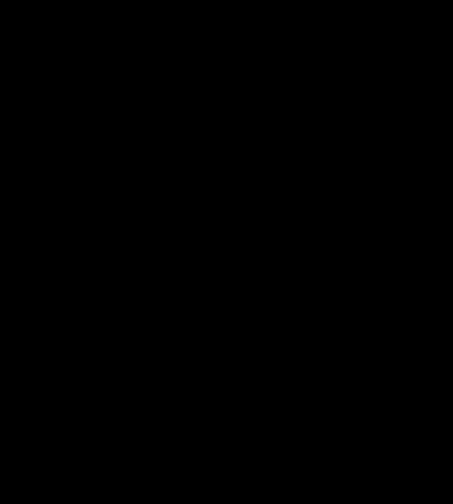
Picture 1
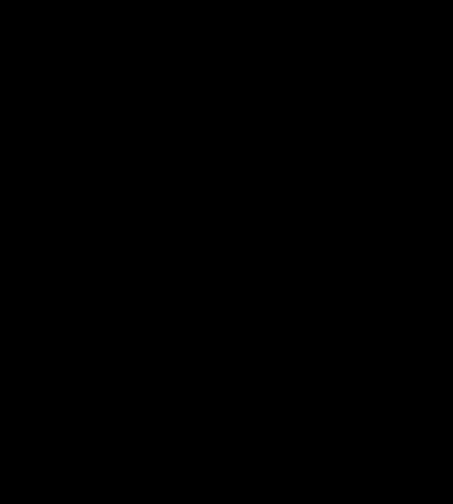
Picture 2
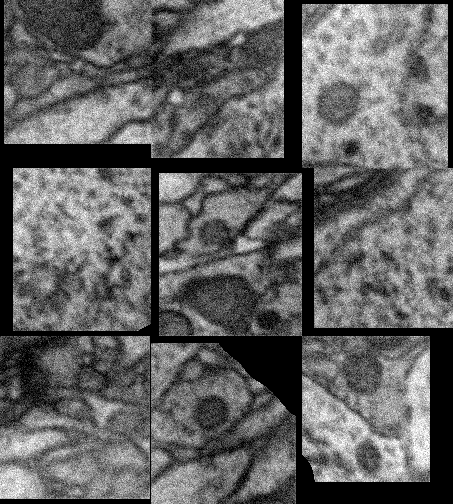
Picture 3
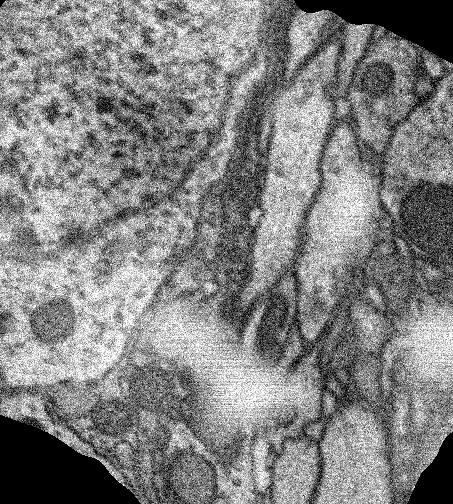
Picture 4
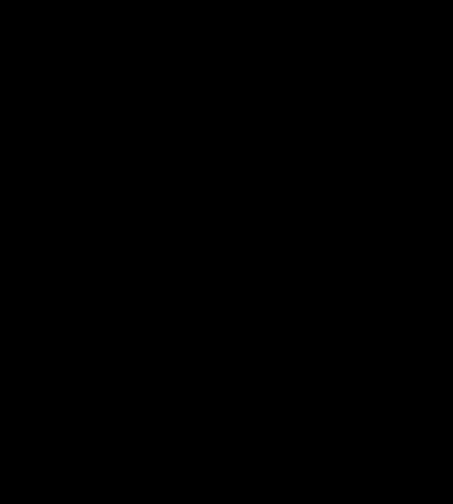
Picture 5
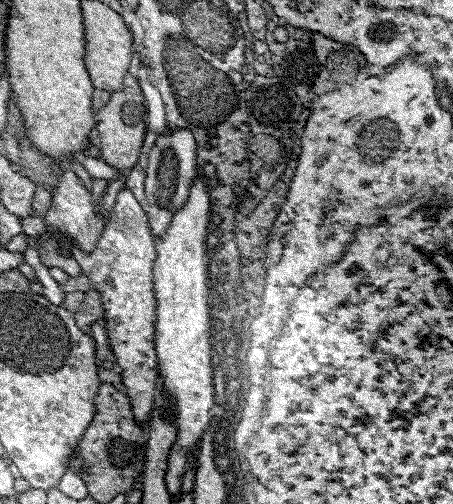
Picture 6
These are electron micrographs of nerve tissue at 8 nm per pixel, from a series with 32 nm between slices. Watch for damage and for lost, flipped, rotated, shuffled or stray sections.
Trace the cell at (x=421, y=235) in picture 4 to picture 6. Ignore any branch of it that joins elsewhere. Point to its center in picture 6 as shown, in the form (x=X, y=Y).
(x=45, y=368)

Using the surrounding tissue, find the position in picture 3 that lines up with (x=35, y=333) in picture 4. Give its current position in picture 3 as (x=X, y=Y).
(x=328, y=123)

